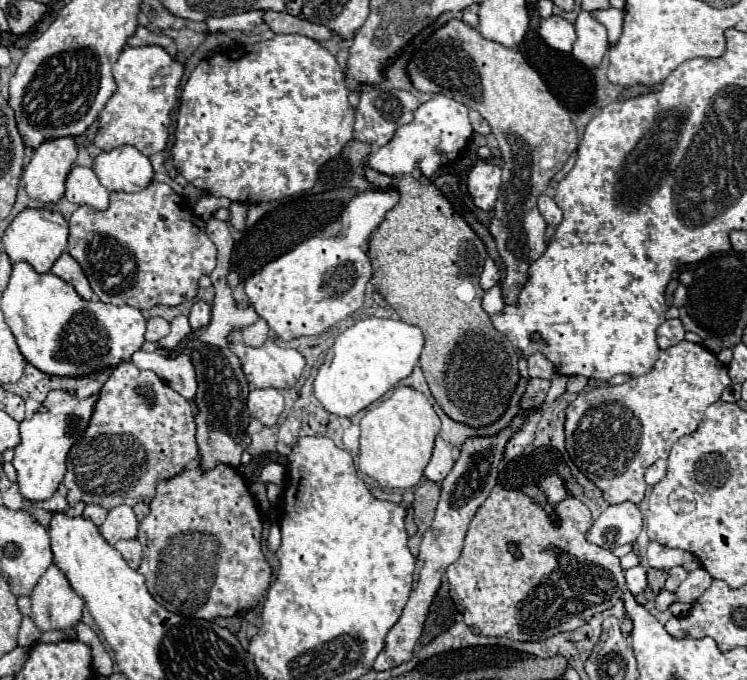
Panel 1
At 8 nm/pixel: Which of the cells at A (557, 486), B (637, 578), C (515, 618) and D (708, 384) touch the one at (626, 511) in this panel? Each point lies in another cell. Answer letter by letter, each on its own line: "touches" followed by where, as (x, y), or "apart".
A: apart
B: apart
C: touches (594, 543)
D: touches (623, 501)

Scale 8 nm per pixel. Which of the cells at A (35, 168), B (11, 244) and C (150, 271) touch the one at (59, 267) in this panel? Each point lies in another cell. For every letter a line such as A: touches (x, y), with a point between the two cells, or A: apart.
A: apart
B: touches (57, 259)
C: touches (83, 272)

